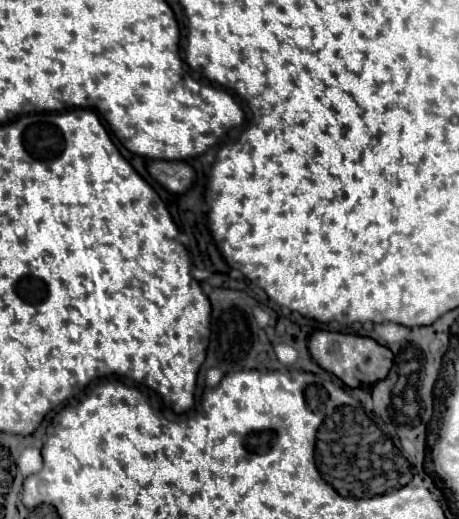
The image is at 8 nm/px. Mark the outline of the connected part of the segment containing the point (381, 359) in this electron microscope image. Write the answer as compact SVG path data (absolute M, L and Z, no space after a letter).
M319 330L309 338L309 352L311 358L327 372L335 374L345 386L349 388L367 388L373 386L377 380L383 380L393 364L393 352L371 338L361 338L355 334L339 334Z

